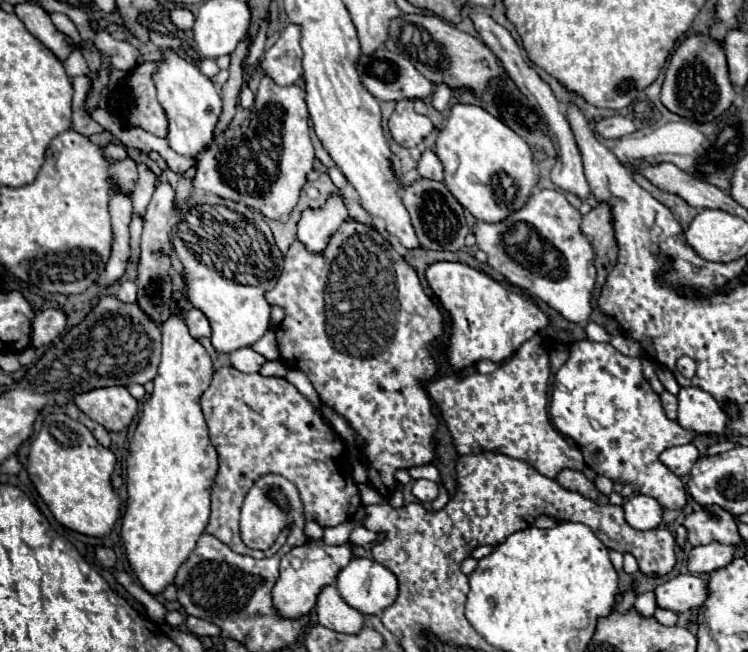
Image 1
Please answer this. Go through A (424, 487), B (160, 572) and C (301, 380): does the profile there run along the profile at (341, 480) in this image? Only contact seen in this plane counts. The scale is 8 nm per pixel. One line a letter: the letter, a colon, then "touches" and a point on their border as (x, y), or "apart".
A: apart
B: touches (214, 448)
C: touches (302, 393)

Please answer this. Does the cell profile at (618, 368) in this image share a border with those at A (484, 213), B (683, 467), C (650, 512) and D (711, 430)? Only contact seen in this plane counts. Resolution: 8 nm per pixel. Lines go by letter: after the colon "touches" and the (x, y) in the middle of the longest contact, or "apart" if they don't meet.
A: apart
B: touches (667, 466)
C: touches (652, 498)
D: touches (686, 428)

